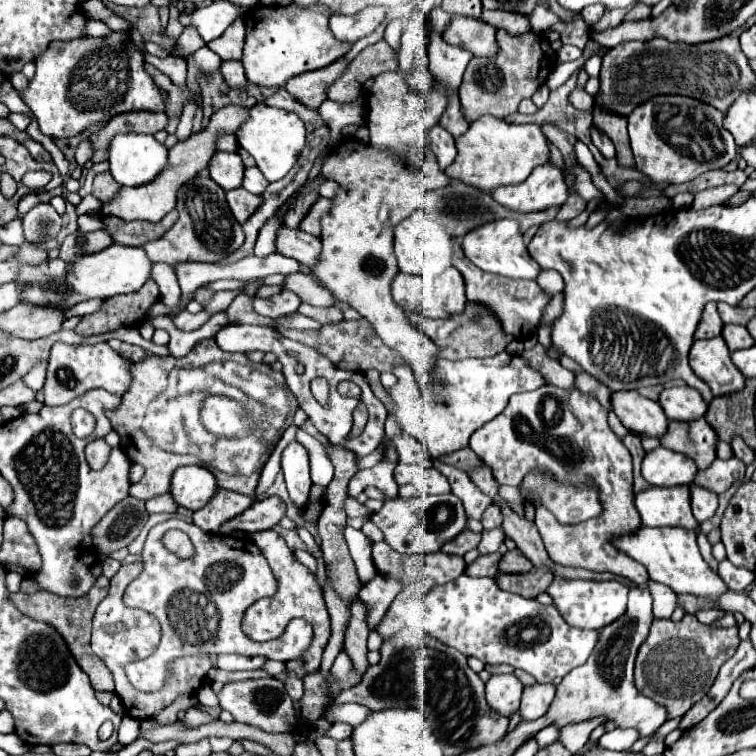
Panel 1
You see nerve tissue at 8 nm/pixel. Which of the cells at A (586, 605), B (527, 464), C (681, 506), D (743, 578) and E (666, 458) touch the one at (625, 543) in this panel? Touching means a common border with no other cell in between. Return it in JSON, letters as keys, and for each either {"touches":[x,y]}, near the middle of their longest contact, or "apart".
{"A":"apart","B":{"touches":[629,554]},"C":{"touches":[668,526]},"D":{"touches":[724,580]},"E":"apart"}

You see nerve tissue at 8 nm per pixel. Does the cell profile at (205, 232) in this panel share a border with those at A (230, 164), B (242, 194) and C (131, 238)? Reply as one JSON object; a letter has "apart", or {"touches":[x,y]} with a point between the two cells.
{"A":{"touches":[217,184]},"B":{"touches":[230,210]},"C":{"touches":[166,231]}}

